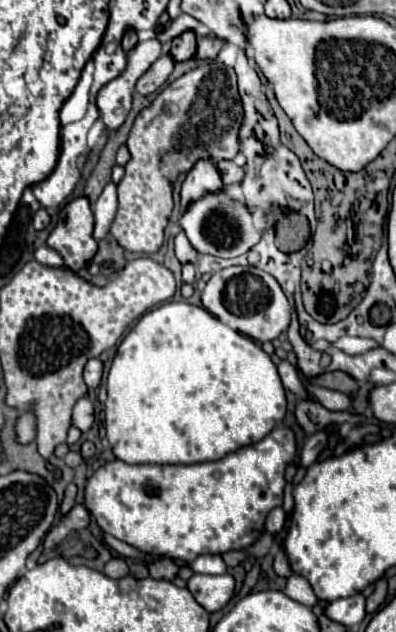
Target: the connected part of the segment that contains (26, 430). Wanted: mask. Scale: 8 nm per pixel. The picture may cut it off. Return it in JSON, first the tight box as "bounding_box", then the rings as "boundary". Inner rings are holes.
{"bounding_box":[17,413,35,443],"boundary":[[[23,413],[17,421],[17,437],[19,437],[19,443],[29,443],[35,439],[35,421],[33,421],[33,415],[31,413]]]}

